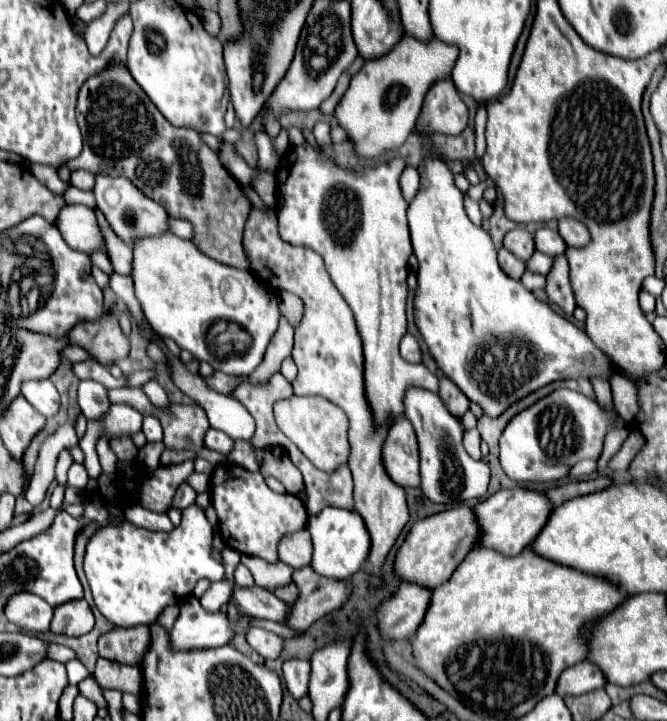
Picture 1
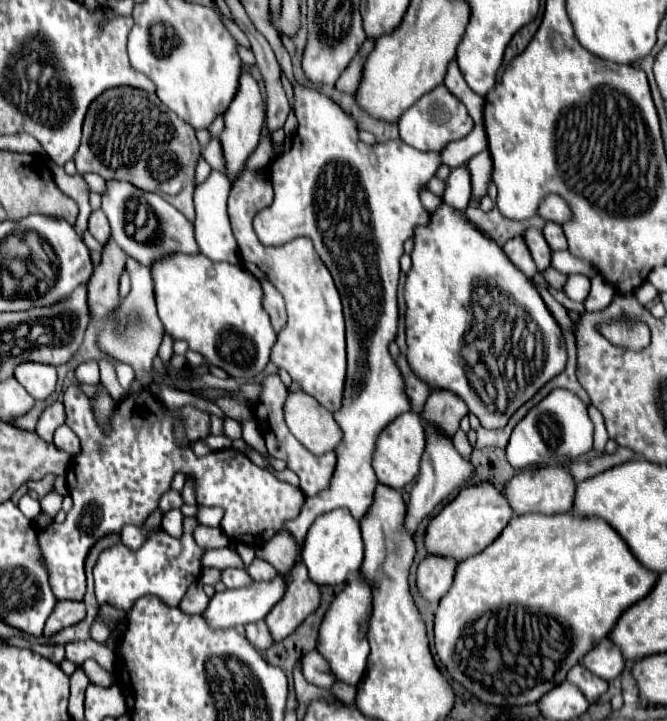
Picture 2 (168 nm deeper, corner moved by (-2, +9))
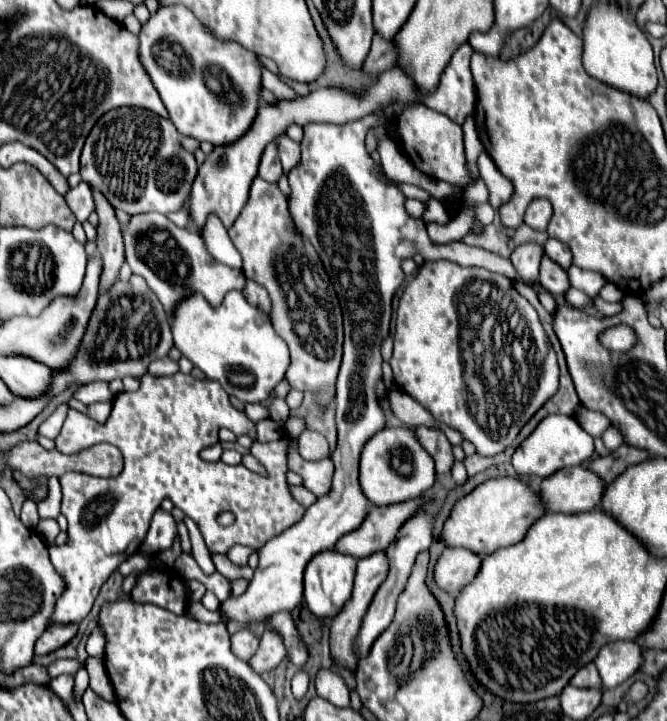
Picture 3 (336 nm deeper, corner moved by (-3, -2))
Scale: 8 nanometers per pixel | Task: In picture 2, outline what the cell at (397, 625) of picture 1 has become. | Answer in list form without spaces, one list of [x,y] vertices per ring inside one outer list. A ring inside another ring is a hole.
[[[428,555],[418,565],[418,593],[428,603],[438,603],[444,593],[448,593],[454,577],[456,561],[448,557],[436,557]]]

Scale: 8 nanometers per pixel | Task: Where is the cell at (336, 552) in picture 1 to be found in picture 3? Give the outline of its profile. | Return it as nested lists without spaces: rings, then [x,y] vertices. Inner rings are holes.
[[[325,550],[323,554],[317,554],[305,568],[305,604],[307,608],[319,616],[319,618],[333,618],[337,616],[353,592],[353,576],[355,576],[357,560],[351,556],[343,556],[333,550]]]

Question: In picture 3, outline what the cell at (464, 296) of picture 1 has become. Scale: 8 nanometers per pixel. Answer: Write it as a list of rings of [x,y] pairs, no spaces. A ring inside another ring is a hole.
[[[437,260],[437,262],[425,262],[419,270],[419,274],[407,284],[401,300],[399,300],[399,308],[397,308],[397,322],[395,322],[395,348],[393,348],[393,356],[391,356],[391,368],[393,368],[393,380],[395,384],[409,394],[413,400],[417,400],[421,406],[425,406],[439,422],[447,424],[449,428],[461,432],[463,440],[471,442],[477,450],[479,456],[497,456],[501,454],[521,432],[521,428],[529,422],[529,418],[557,392],[559,386],[559,368],[557,368],[557,360],[555,360],[555,352],[539,324],[537,312],[535,308],[517,292],[513,290],[513,284],[499,274],[493,274],[489,270],[483,268],[463,268],[455,262],[449,260]]]

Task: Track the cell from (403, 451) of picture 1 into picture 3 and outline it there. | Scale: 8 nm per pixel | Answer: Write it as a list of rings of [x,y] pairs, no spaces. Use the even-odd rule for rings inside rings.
[[[383,428],[379,430],[361,452],[359,460],[359,486],[365,498],[375,506],[399,504],[421,496],[435,482],[435,464],[427,452],[423,452],[415,434],[407,428]]]

